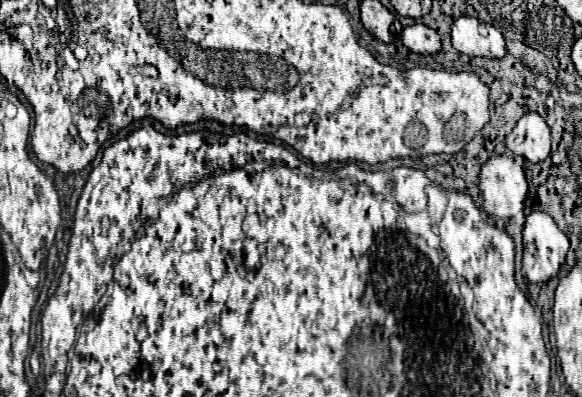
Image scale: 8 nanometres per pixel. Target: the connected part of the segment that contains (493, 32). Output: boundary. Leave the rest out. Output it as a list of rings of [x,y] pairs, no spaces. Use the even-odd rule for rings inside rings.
[[[460,16],[454,20],[452,46],[468,56],[502,58],[506,54],[504,36],[492,24],[472,16]]]

